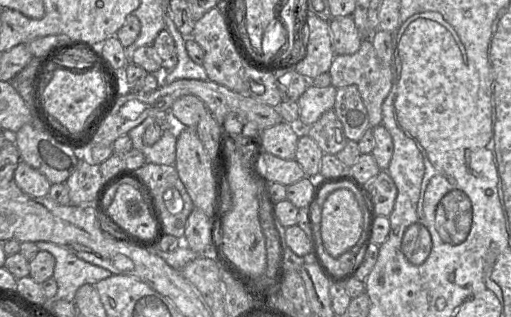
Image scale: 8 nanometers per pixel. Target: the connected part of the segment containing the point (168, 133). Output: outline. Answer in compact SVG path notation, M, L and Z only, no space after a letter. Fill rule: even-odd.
M170 111L167 113L150 113L139 125L128 132L133 148L139 150L145 157L146 163L173 165L176 160L176 141L180 132L186 128L176 120ZM152 123L165 126L161 138L153 145L143 142L146 128Z

